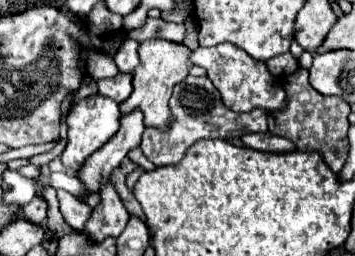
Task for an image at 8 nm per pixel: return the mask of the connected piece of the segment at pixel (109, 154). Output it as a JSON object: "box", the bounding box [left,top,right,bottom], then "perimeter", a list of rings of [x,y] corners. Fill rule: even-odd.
{"box":[78,112,144,194],"perimeter":[[[132,112],[120,120],[120,130],[118,134],[104,146],[84,168],[78,172],[78,180],[86,186],[86,194],[100,192],[100,186],[104,184],[114,168],[122,164],[126,154],[140,144],[144,132],[144,122],[142,122],[142,112]]]}

